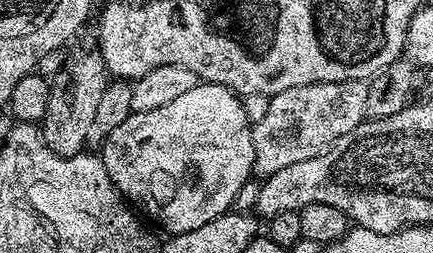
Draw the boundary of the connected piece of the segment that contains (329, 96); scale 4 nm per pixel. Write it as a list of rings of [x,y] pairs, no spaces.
[[[361,79],[337,81],[336,83],[310,83],[297,89],[285,89],[281,93],[270,96],[269,109],[265,109],[265,117],[257,121],[251,128],[253,137],[253,157],[255,158],[254,174],[266,177],[277,173],[277,169],[285,169],[288,165],[297,165],[297,161],[309,161],[309,157],[317,157],[329,150],[345,133],[353,133],[357,125],[367,119],[365,97],[367,84]]]

